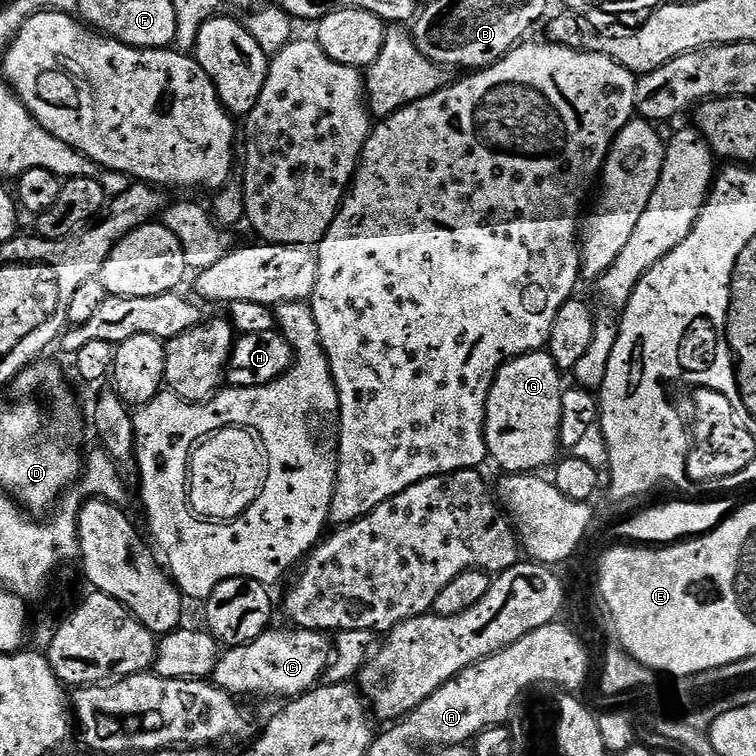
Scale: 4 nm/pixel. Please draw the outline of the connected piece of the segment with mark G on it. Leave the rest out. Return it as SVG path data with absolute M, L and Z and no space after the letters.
M544 350L527 352L525 356L509 360L497 372L488 392L484 440L488 444L488 456L496 459L505 473L532 474L540 470L536 468L544 468L557 459L562 418L560 377L561 370Z

